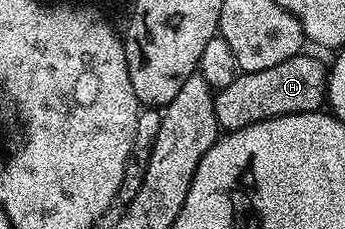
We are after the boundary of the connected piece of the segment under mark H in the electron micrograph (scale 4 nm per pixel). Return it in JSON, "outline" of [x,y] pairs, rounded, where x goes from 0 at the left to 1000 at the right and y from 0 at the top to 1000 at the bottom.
{"outline":[[[896,227],[846,245],[835,262],[797,279],[791,297],[765,297],[765,314],[693,319],[661,384],[629,397],[620,419],[626,524],[646,572],[719,559],[754,524],[800,507],[922,489],[951,445],[951,288],[928,258],[907,253]]]}

